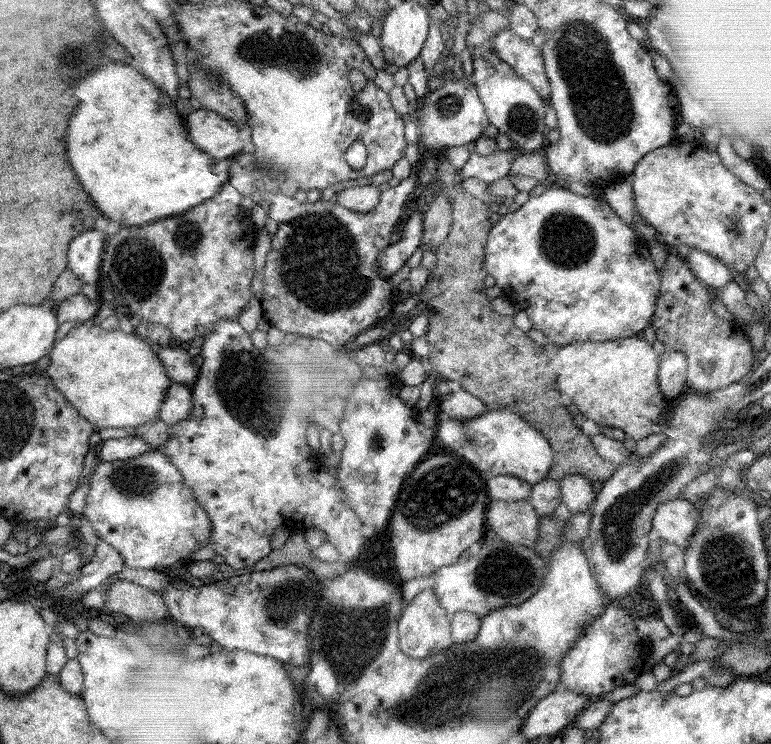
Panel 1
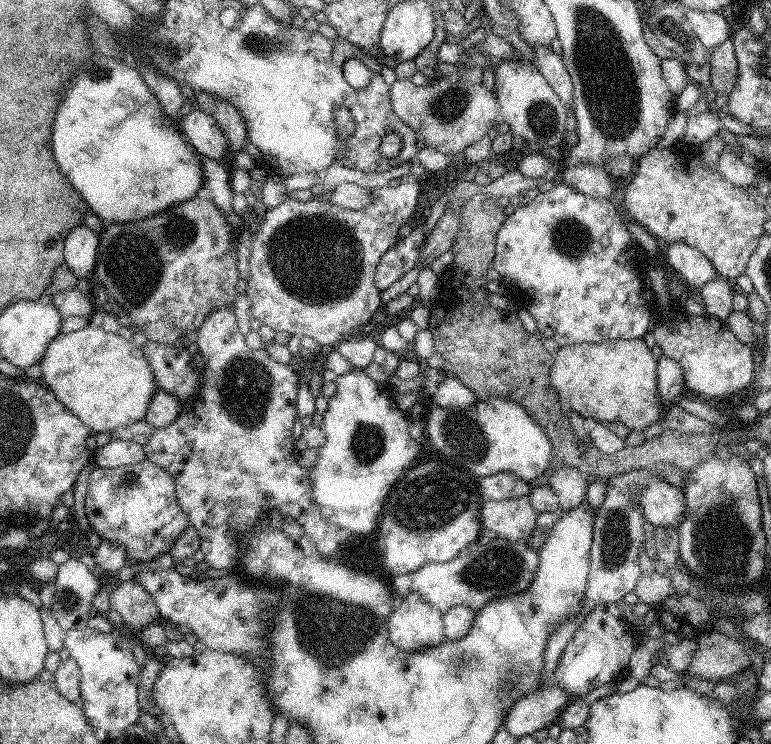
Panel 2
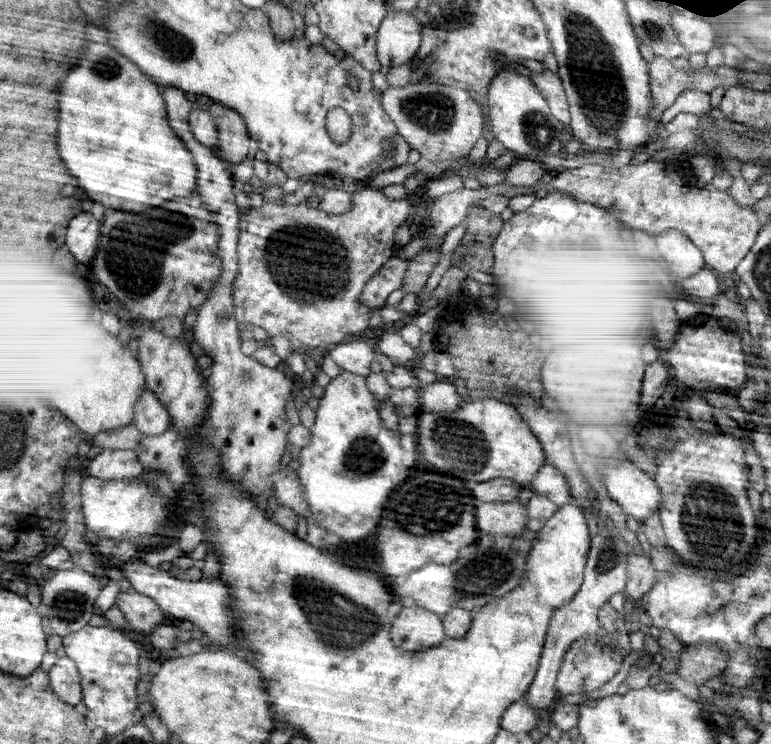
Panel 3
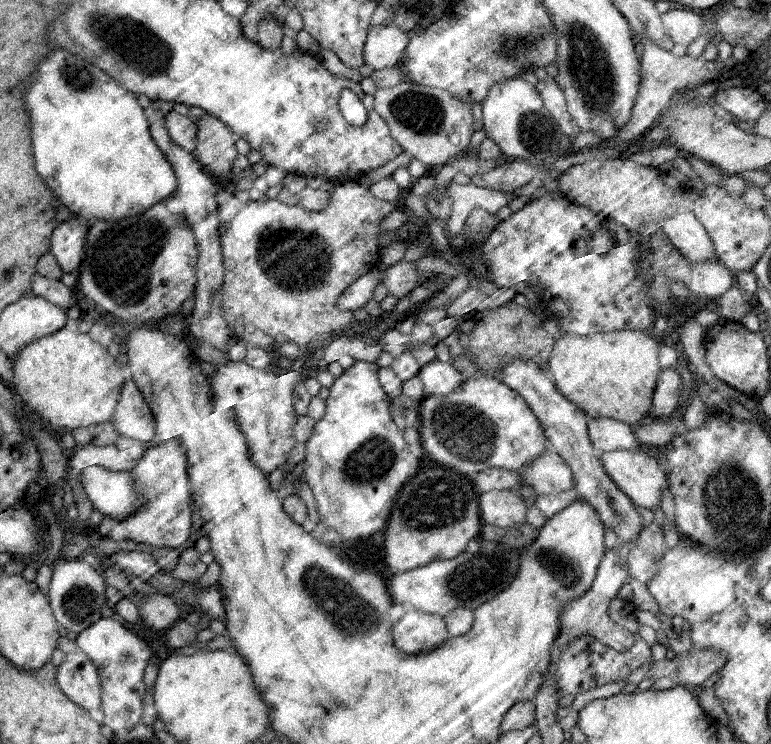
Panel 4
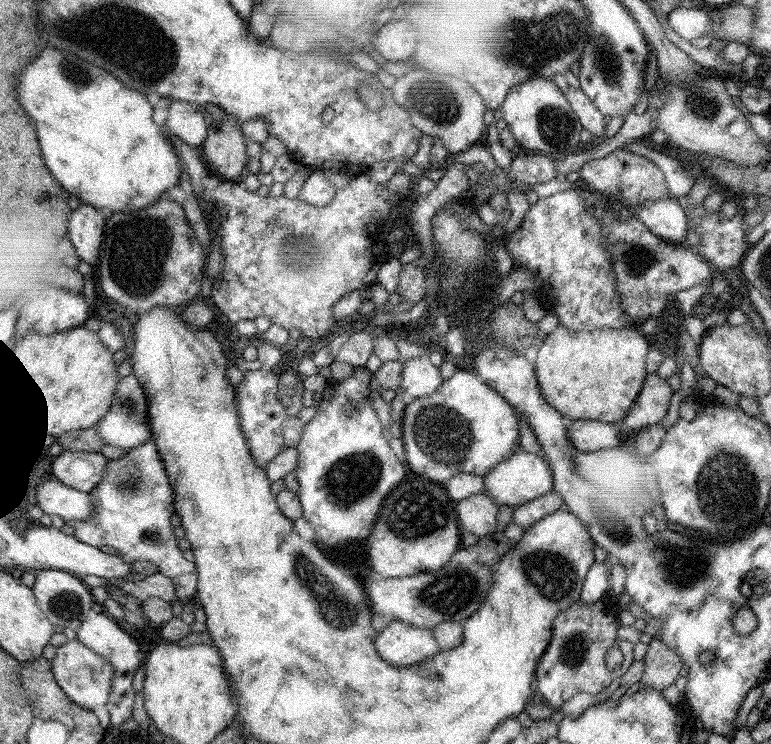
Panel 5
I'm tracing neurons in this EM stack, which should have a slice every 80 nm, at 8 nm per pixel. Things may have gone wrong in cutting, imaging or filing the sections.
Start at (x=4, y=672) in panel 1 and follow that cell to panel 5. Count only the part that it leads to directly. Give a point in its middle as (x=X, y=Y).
(x=10, y=616)

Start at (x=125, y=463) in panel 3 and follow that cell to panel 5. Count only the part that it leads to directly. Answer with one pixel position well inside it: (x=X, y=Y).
(x=82, y=471)

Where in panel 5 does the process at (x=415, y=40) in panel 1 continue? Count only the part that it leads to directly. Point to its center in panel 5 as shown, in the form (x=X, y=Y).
(x=397, y=41)

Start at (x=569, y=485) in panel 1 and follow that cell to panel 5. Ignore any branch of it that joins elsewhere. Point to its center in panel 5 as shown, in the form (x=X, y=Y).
(x=524, y=477)

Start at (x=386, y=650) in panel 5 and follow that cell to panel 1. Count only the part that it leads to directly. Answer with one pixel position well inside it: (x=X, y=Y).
(x=426, y=627)

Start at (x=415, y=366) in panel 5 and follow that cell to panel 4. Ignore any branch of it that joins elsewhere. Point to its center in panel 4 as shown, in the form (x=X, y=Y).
(x=441, y=379)

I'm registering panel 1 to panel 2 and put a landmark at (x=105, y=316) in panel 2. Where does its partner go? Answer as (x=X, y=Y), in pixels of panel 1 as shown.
(x=107, y=314)

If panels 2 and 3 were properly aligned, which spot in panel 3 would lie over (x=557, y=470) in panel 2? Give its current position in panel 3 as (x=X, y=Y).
(x=553, y=474)

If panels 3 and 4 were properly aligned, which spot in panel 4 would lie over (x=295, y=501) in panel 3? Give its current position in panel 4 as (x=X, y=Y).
(x=307, y=496)

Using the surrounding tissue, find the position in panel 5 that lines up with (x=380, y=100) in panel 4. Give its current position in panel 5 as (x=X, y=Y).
(x=399, y=87)

